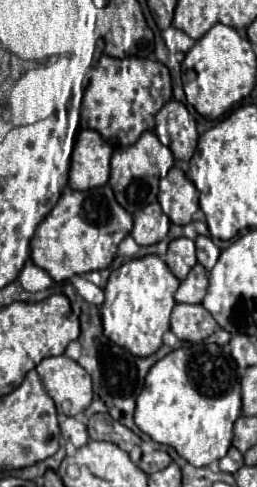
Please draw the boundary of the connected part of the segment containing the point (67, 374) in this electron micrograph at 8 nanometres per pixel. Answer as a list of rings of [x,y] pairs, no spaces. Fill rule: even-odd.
[[[65,355],[47,357],[37,365],[37,373],[61,417],[73,417],[91,405],[91,377],[77,361]]]

